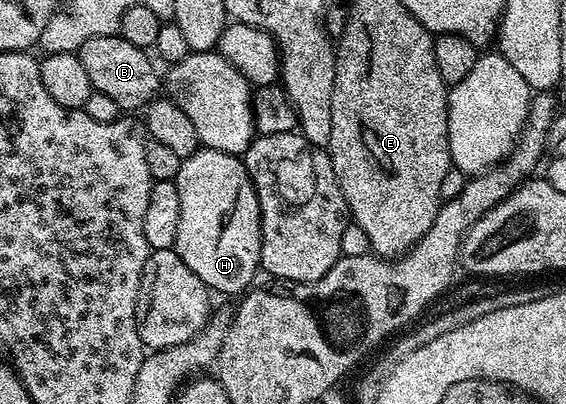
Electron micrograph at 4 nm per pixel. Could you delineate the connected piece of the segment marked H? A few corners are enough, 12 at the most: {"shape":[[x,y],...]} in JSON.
{"shape":[[243,158],[180,160],[174,248],[236,296],[261,270],[258,193]]}

